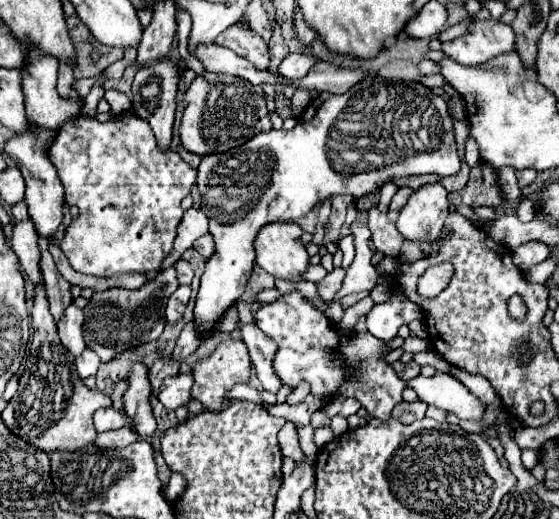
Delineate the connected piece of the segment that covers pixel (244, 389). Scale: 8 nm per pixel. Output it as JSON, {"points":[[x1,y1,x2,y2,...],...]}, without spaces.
{"points":[[246,383,234,385,234,387,226,393,226,399,250,399,250,401,256,401,256,403,260,403,262,407,266,407,266,405,260,401,260,393,258,393,256,389,252,389,250,385,246,385]]}

